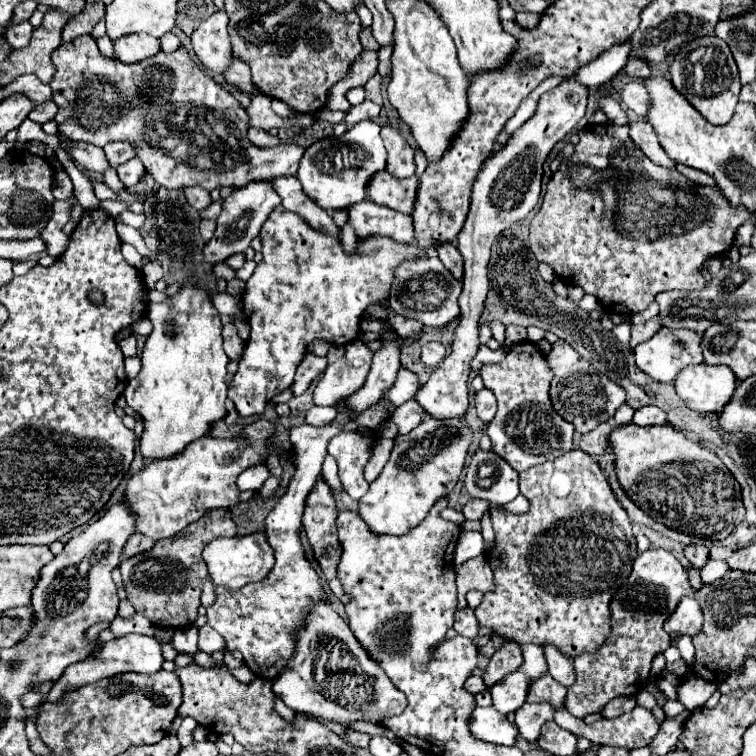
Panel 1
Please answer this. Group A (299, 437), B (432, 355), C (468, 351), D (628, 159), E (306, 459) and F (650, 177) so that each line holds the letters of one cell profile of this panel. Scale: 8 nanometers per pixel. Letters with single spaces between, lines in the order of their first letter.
A E
B
C
D F

